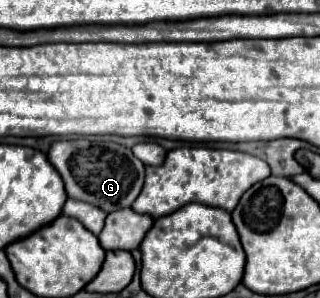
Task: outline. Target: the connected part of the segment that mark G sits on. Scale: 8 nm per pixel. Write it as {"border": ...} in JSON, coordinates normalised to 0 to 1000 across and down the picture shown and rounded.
{"border":[[[241,460],[172,473],[147,513],[159,554],[197,594],[209,654],[228,668],[259,668],[328,715],[409,695],[447,628],[453,554],[422,534],[403,493],[353,473],[316,473],[303,460]]]}

